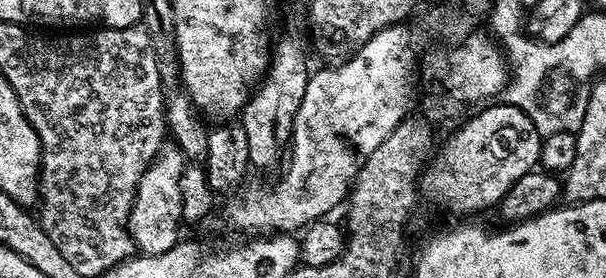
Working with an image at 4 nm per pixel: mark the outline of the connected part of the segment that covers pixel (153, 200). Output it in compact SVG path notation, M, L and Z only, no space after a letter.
M167 146L160 151L145 170L135 191L135 201L131 207L131 217L127 219L127 231L131 233L135 247L142 255L156 256L179 243L179 224L184 223L181 210L181 190L179 179L185 167L185 157L178 148Z

